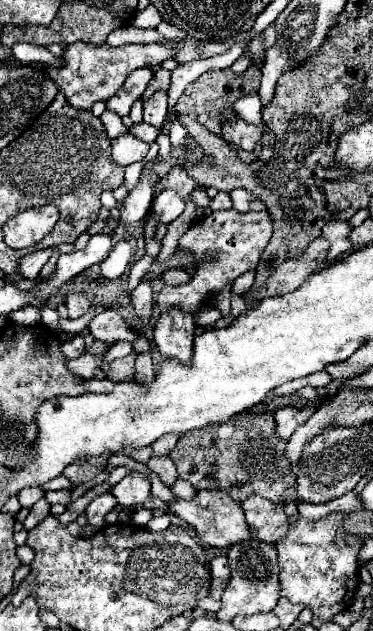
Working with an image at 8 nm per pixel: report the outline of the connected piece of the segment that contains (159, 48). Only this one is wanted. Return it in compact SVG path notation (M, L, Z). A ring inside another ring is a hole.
M84 42L70 44L62 56L62 66L44 66L48 76L56 80L56 86L66 96L68 104L74 108L90 110L94 102L110 100L118 88L126 82L132 70L144 68L148 64L160 64L166 58L174 58L170 44L128 44L128 46L92 46Z

